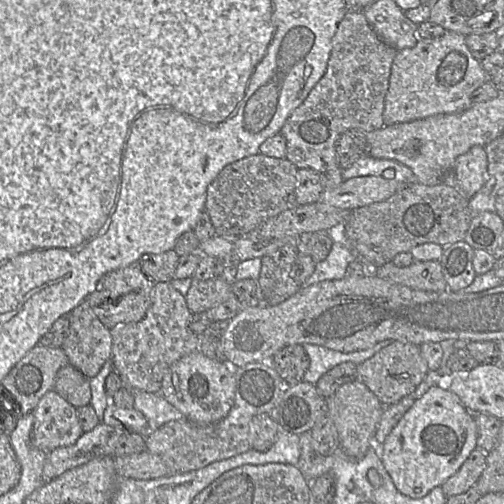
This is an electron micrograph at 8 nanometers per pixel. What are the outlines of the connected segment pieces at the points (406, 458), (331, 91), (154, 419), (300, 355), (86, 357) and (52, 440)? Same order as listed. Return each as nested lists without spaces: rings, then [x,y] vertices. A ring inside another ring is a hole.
[[[433,386],[414,402],[381,444],[380,457],[397,490],[420,499],[435,487],[441,487],[476,448],[474,414],[452,391]]]
[[[348,10],[332,38],[332,49],[325,74],[283,125],[280,134],[287,143],[286,159],[298,169],[315,170],[320,175],[325,189],[335,188],[344,181],[343,170],[338,163],[335,150],[335,142],[339,136],[351,129],[371,133],[385,126],[383,120],[385,97],[389,88],[392,62],[397,51],[378,36],[366,19],[364,11]]]
[[[131,391],[134,394],[134,408],[147,419],[150,431],[155,431],[170,421],[185,418],[184,414],[170,404],[161,393]]]
[[[300,344],[283,347],[268,362],[288,386],[303,382],[310,365],[309,356]]]
[[[87,301],[73,309],[69,320],[68,334],[61,348],[68,357],[68,364],[91,379],[111,360],[111,330],[99,320]]]
[[[55,390],[46,392],[32,412],[32,445],[49,453],[74,444],[84,433],[76,409]]]

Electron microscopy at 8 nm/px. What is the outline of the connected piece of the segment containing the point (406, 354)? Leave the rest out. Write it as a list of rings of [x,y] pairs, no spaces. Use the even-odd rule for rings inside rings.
[[[400,341],[392,342],[357,366],[357,378],[384,406],[392,405],[411,394],[425,379],[429,371],[420,346]]]

